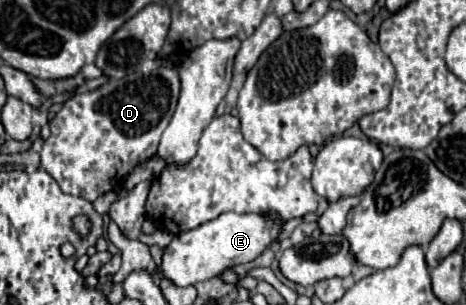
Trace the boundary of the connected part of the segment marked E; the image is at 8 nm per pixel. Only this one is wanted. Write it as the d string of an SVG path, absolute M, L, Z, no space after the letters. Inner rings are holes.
M268 210L264 214L224 212L218 218L172 238L170 246L164 248L162 276L172 280L176 286L192 286L196 282L216 278L228 268L256 260L266 248L270 248L278 240L282 226L284 222L274 210Z

